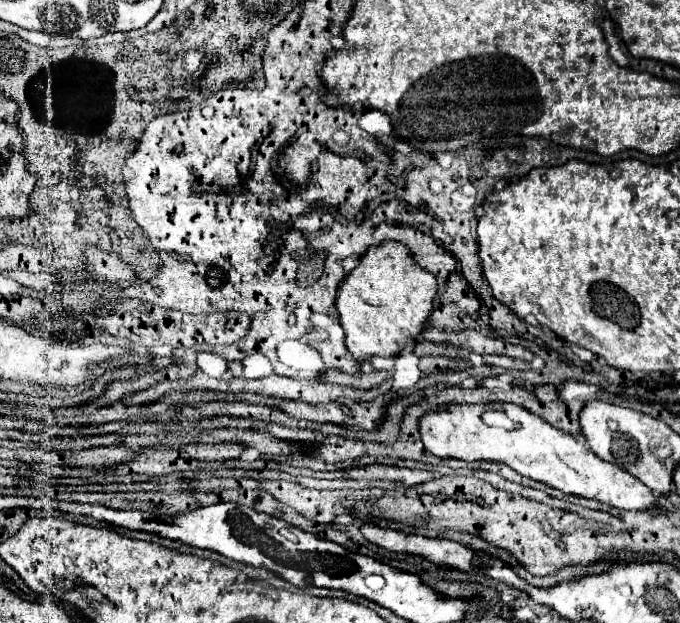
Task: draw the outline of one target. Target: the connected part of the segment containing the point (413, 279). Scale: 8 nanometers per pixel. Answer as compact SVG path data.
M385 242L373 246L353 268L337 290L339 322L345 330L345 346L361 364L373 356L393 358L409 342L417 340L425 328L437 294L437 280L427 270L419 268L407 246L399 242Z

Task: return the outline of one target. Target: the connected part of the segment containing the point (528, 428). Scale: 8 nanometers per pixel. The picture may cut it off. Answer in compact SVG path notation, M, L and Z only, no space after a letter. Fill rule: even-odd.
M517 404L441 406L421 418L421 440L425 448L439 458L501 462L563 494L593 498L613 508L645 512L657 506L657 496L627 470L601 460L583 440L559 428L551 428L551 424Z

